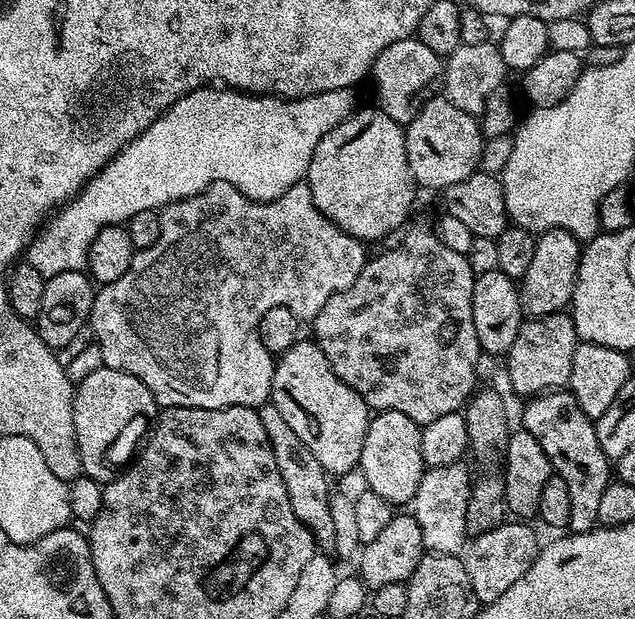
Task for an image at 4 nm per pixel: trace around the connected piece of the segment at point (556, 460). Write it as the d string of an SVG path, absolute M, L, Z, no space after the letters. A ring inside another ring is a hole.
M567 388L550 390L546 394L529 397L525 402L528 403L524 406L523 429L528 430L530 436L538 440L538 444L542 444L542 452L546 452L555 477L566 480L566 489L570 492L570 520L567 529L574 534L593 529L597 525L596 517L598 504L602 501L602 492L606 492L610 481L610 459L606 452L602 452L602 444L598 444L595 421L588 418L582 408L578 408L578 400L574 400L572 391Z

